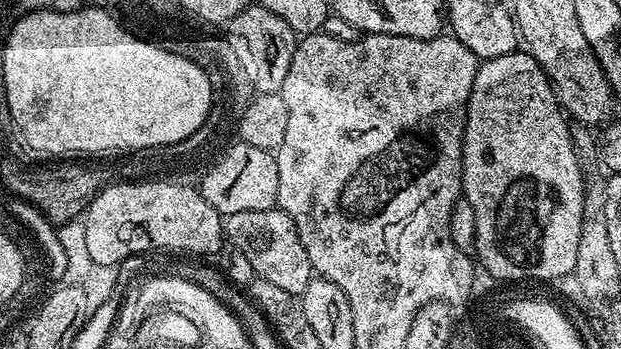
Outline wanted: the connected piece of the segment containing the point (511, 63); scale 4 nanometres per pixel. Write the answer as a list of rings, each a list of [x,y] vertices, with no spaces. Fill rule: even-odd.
[[[516,52],[509,56],[497,56],[480,61],[479,71],[473,80],[473,92],[467,105],[467,119],[463,125],[463,192],[466,205],[473,208],[475,217],[474,249],[479,249],[478,261],[495,278],[536,278],[539,282],[558,280],[571,271],[577,264],[577,243],[581,240],[581,220],[583,219],[583,166],[579,163],[580,151],[575,149],[572,127],[567,127],[568,119],[559,105],[559,95],[547,78],[543,65],[529,52]]]

